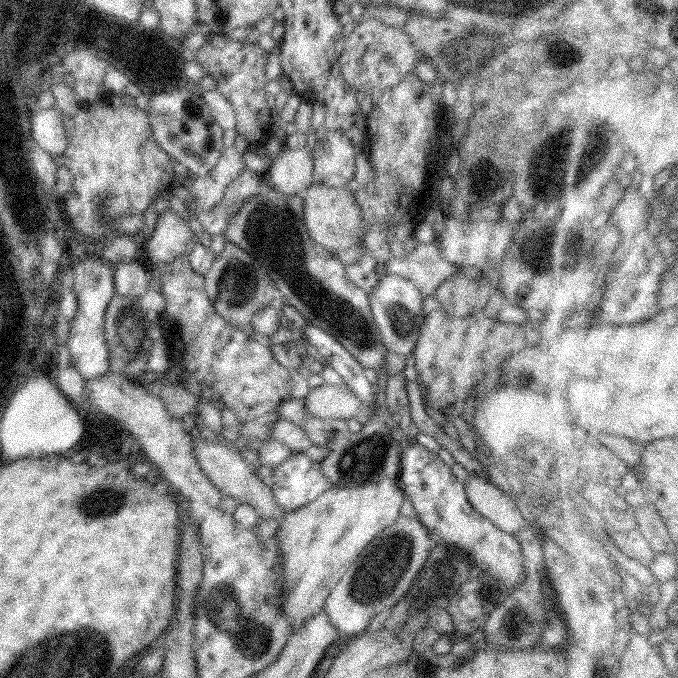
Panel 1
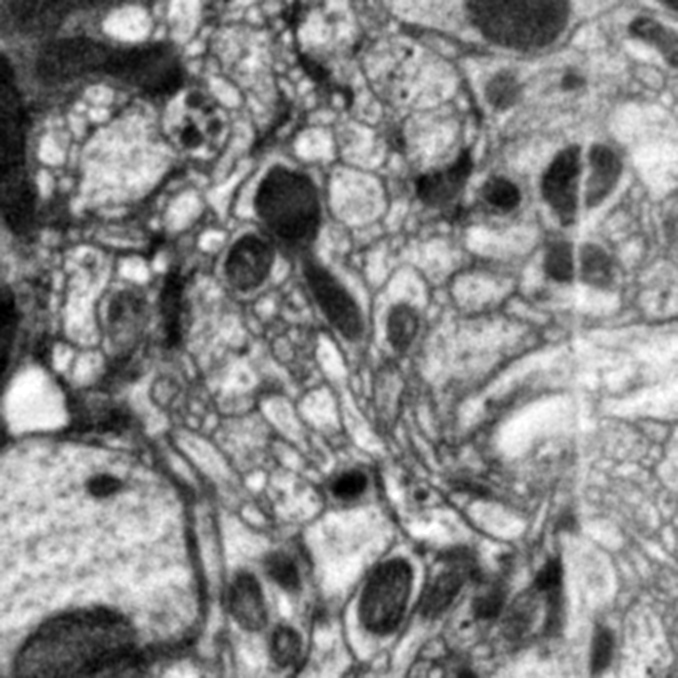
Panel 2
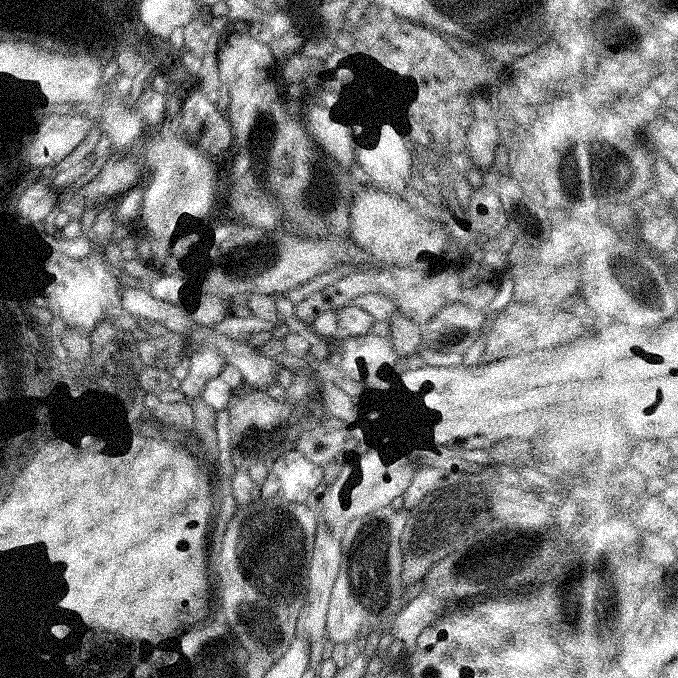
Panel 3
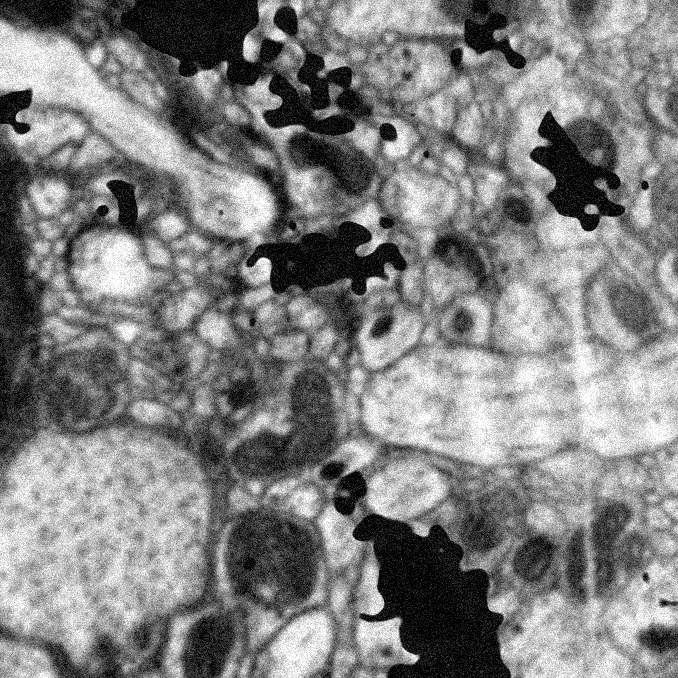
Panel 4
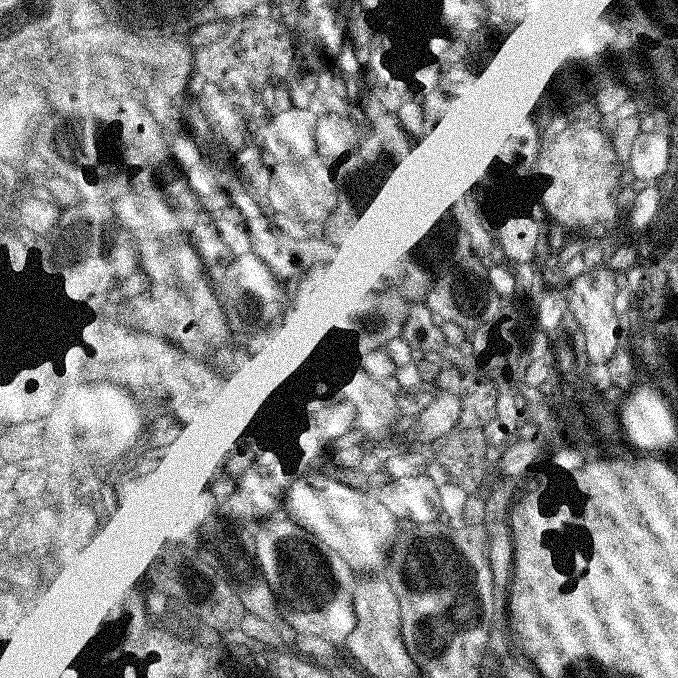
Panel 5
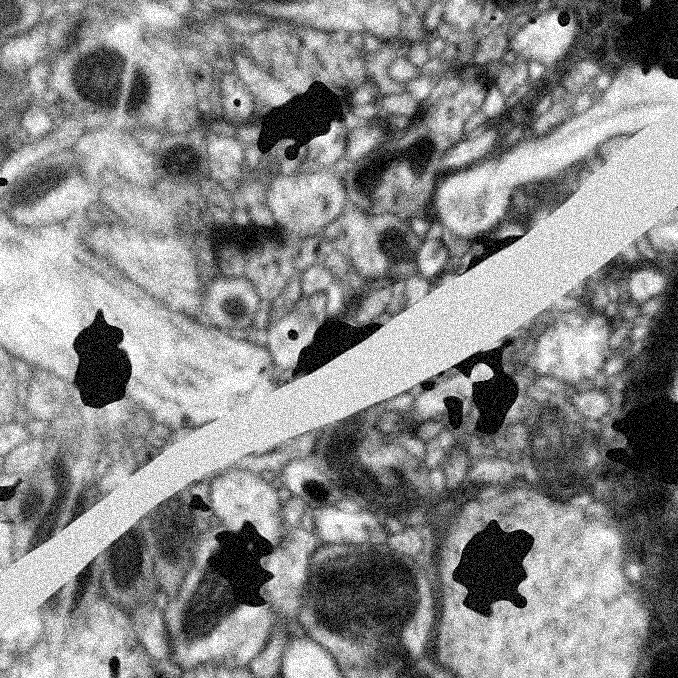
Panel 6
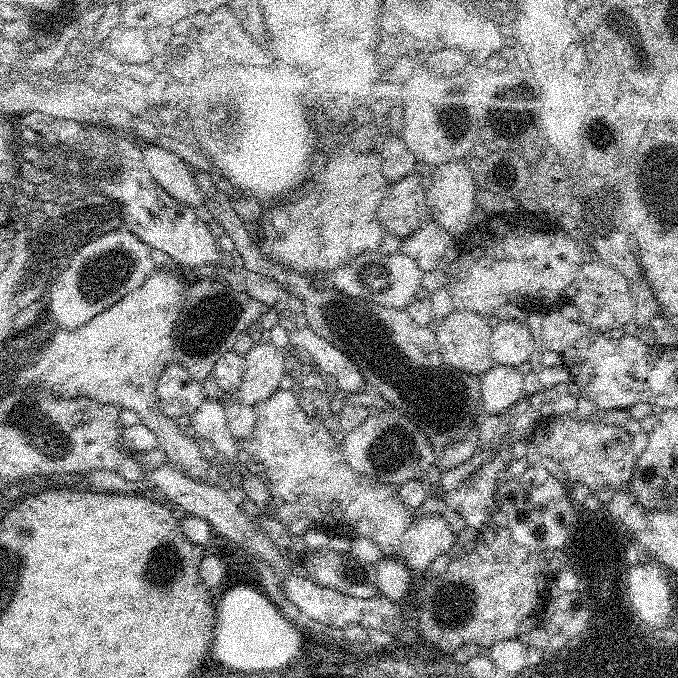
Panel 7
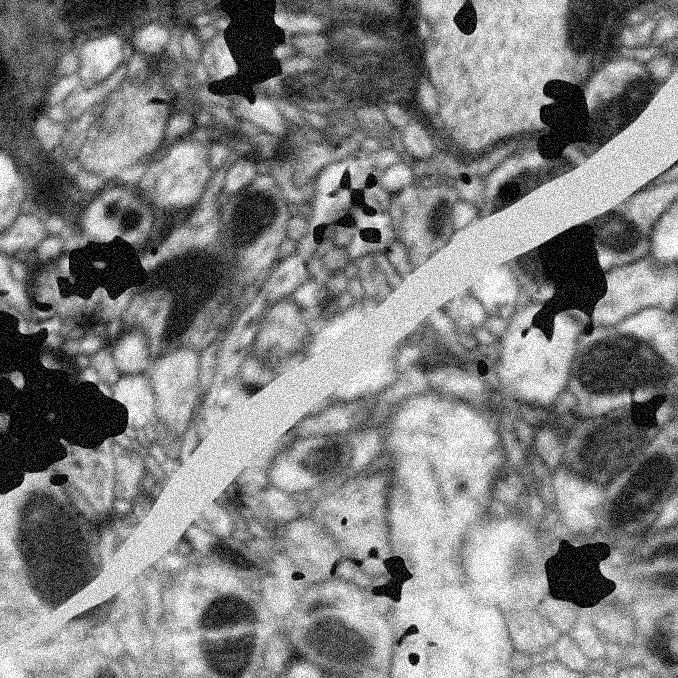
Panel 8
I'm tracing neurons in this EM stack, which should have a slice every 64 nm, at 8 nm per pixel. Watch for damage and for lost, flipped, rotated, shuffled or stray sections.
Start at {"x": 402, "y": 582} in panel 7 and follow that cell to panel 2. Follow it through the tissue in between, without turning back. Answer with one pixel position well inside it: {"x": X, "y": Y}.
{"x": 133, "y": 266}

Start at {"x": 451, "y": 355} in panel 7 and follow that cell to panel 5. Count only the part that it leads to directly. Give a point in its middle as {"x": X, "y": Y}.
{"x": 308, "y": 193}

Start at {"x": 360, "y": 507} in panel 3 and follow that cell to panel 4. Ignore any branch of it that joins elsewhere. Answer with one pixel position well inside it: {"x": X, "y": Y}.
{"x": 402, "y": 491}

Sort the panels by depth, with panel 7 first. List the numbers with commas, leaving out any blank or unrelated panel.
7, 1, 2, 5, 8, 3, 6, 4

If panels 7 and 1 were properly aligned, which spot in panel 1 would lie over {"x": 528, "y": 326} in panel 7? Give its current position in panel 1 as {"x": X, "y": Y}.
{"x": 342, "y": 145}

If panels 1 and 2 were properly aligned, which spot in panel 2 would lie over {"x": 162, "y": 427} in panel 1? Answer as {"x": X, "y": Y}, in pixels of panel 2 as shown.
{"x": 150, "y": 418}

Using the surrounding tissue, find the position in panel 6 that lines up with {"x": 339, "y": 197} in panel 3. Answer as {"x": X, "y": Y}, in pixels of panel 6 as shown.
{"x": 361, "y": 186}

